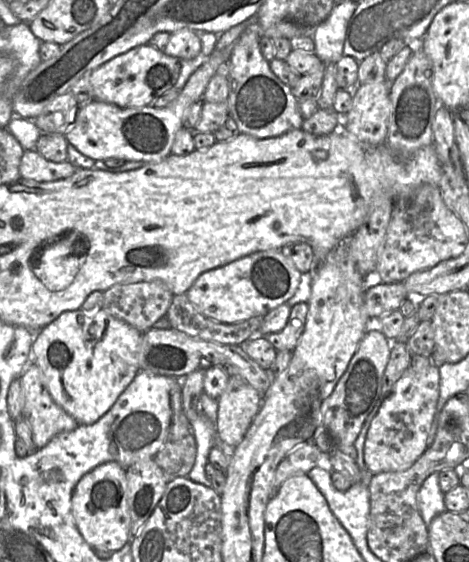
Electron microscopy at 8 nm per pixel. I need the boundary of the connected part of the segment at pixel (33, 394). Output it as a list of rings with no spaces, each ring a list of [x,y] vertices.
[[[31,362],[31,366],[23,372],[20,379],[24,392],[23,417],[33,432],[33,439],[38,449],[45,447],[56,435],[71,432],[80,425],[53,400],[45,376],[37,364]]]

